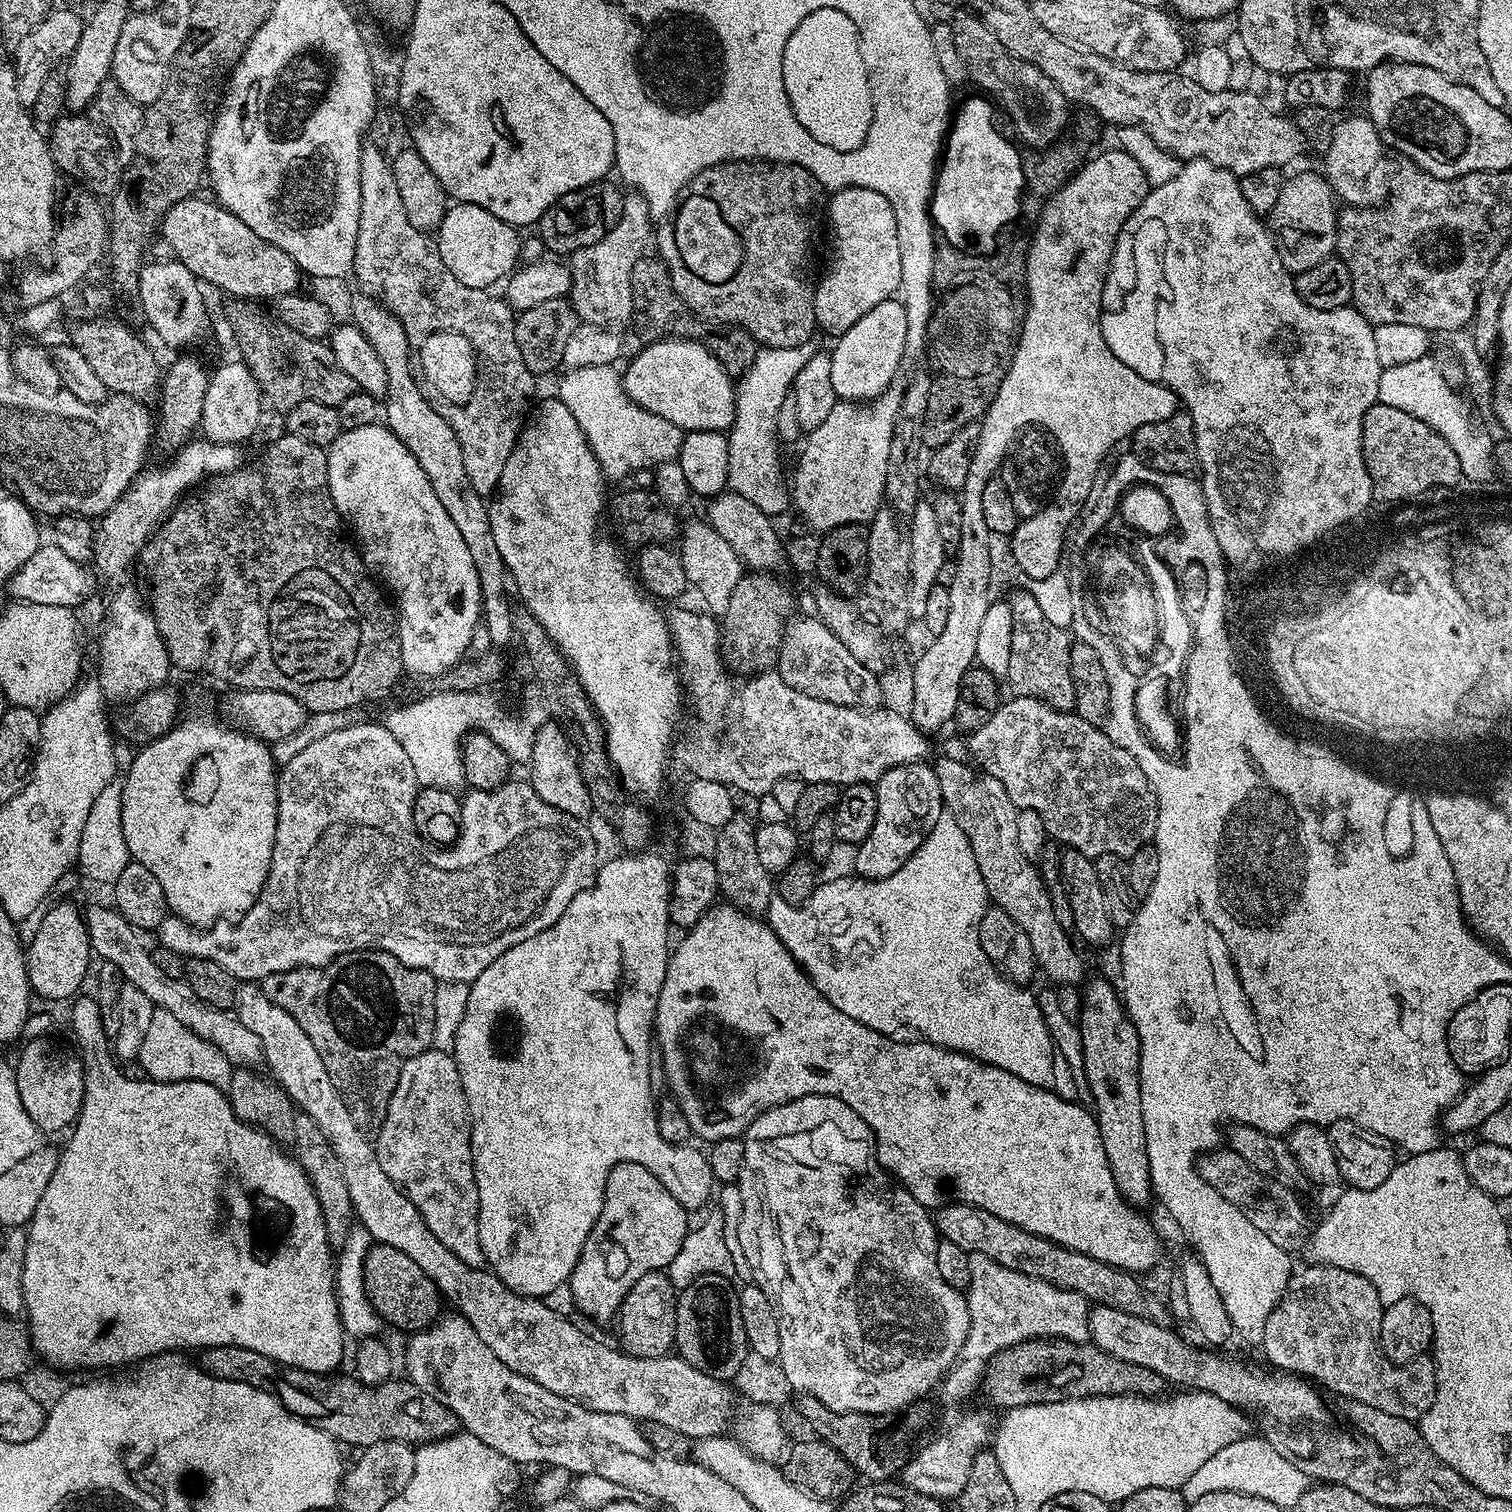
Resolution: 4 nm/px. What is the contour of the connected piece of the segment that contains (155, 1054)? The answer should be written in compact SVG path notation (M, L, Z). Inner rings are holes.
M156 1009L154 1019L150 1021L150 1030L146 1030L146 1038L142 1038L142 1050L138 1057L138 1064L144 1067L143 1075L147 1079L161 1084L193 1080L194 1082L210 1082L210 1086L226 1090L230 1086L230 1078L234 1065L229 1062L210 1042L198 1038L174 1014L166 1014L166 1010Z

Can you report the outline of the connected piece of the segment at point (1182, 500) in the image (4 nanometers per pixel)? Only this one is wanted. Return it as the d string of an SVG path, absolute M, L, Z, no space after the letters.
M1125 454L1125 456L1113 466L1112 473L1109 474L1108 481L1104 484L1104 489L1102 489L1101 492L1099 489L1099 491L1095 493L1086 515L1079 521L1078 527L1075 529L1075 532L1077 532L1076 534L1074 532L1074 539L1071 541L1070 548L1082 548L1082 544L1086 542L1086 538L1088 538L1090 534L1094 534L1094 532L1108 520L1108 516L1112 514L1114 502L1116 502L1116 500L1122 500L1122 496L1118 496L1118 494L1124 492L1124 486L1126 486L1126 484L1132 482L1132 486L1144 488L1144 486L1146 486L1146 480L1148 480L1148 486L1154 486L1154 482L1158 480L1158 486L1170 496L1170 500L1172 500L1172 506L1170 506L1172 524L1174 524L1176 528L1180 528L1180 530L1186 530L1188 536L1200 536L1200 544L1196 546L1196 548L1200 548L1198 552L1204 552L1206 548L1210 550L1210 546L1212 546L1212 543L1214 543L1216 539L1214 538L1214 530L1208 521L1204 492L1200 489L1199 483L1197 483L1192 476L1166 474L1165 472L1148 468L1137 456L1131 454Z

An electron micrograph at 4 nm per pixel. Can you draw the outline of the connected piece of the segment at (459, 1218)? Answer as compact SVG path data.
M429 1050L405 1062L374 1143L382 1170L414 1202L426 1226L434 1230L434 1238L458 1254L466 1266L481 1267L484 1255L478 1238L480 1203L472 1161L472 1121L458 1066L449 1053Z

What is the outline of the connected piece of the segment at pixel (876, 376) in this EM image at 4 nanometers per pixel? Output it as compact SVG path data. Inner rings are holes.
M903 299L878 302L874 310L862 314L830 348L830 382L837 397L844 402L871 402L891 388L896 371L906 357L906 318L908 306Z

